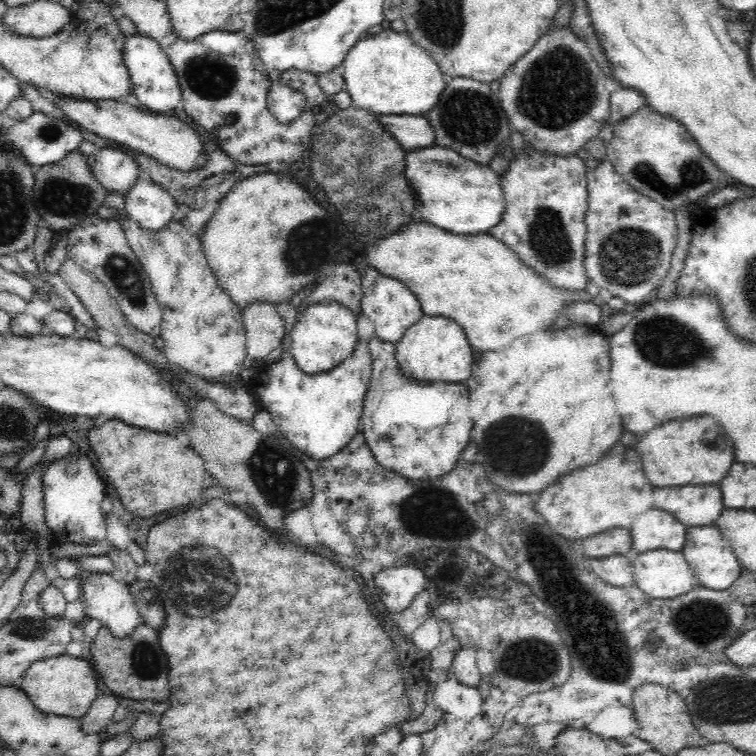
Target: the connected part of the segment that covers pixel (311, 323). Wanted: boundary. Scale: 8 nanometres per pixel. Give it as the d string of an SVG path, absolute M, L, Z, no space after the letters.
M318 303L309 306L290 333L290 352L298 368L314 376L332 370L346 359L358 342L356 316L342 304Z

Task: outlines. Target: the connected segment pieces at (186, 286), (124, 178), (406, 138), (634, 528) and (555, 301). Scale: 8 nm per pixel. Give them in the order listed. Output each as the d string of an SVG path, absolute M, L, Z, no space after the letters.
M126 212L115 213L129 245L149 276L163 312L161 338L168 362L212 382L239 382L247 356L242 311L216 283L200 239L184 222L172 221L158 232L139 227Z
M97 148L93 175L106 189L126 200L126 194L143 175L136 161L125 151L114 148Z
M379 115L383 127L406 151L436 145L436 135L428 118L412 115Z
M648 510L636 516L629 529L632 555L658 549L681 551L686 530L674 515L664 510Z
M412 221L401 228L398 234L384 237L378 246L365 246L361 252L362 262L358 264L376 268L381 274L401 280L416 295L425 315L444 316L458 322L475 351L499 351L513 340L528 336L536 330L554 328L556 319L570 303L588 302L592 297L586 290L566 290L554 286L490 233L456 235L426 221Z

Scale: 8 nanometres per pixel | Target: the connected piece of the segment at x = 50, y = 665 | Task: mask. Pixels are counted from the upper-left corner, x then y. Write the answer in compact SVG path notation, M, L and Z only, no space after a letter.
M68 654L34 662L23 674L21 689L28 695L33 705L52 717L81 718L89 710L97 697L98 675L92 663L86 658L77 659Z

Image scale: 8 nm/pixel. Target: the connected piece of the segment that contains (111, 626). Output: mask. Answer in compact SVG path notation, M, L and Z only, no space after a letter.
M92 572L82 576L82 594L86 605L86 614L98 619L116 638L126 638L142 622L140 611L127 584L114 579L108 572Z

